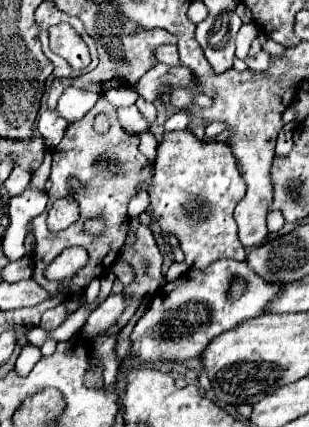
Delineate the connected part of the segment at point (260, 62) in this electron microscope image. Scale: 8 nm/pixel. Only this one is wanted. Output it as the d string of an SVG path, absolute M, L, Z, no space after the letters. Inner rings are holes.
M261 50L261 52L255 54L253 58L247 58L245 64L247 64L251 70L259 70L259 72L263 72L265 68L269 68L269 54Z

